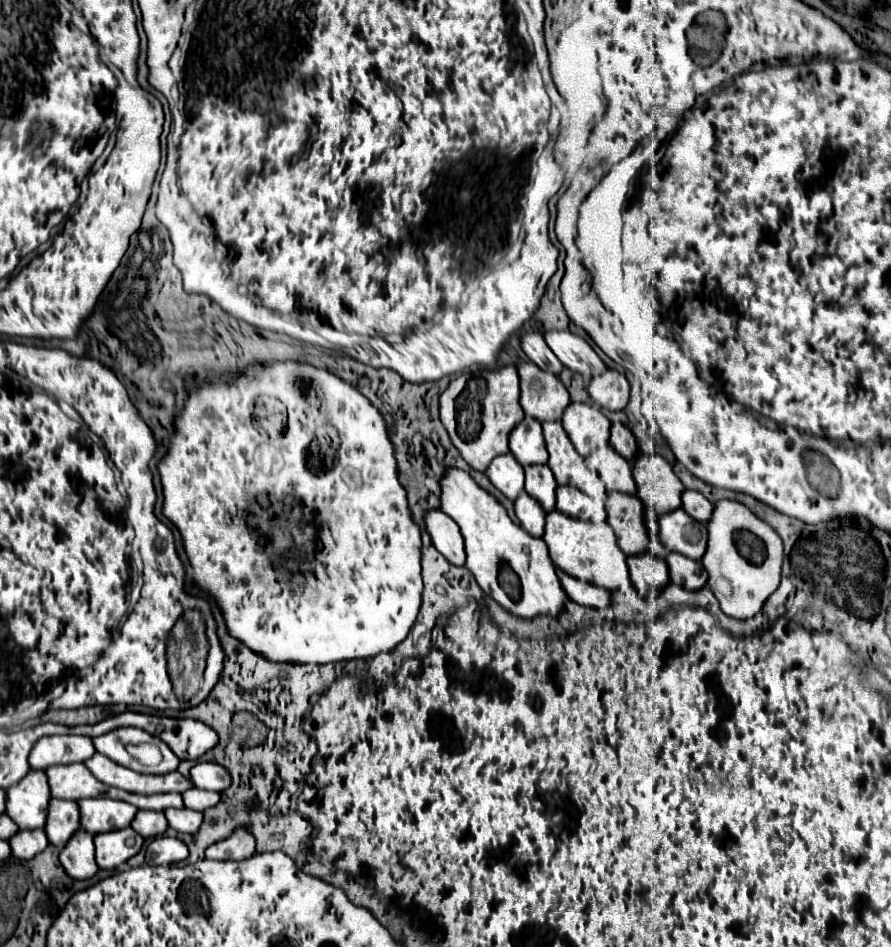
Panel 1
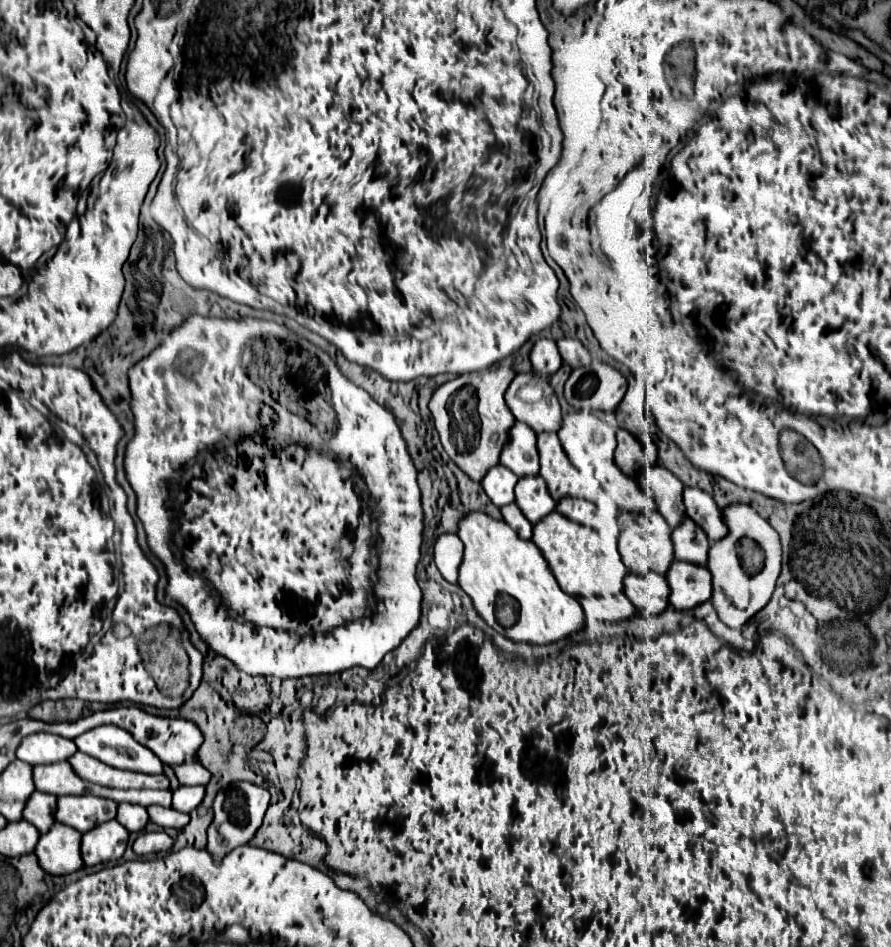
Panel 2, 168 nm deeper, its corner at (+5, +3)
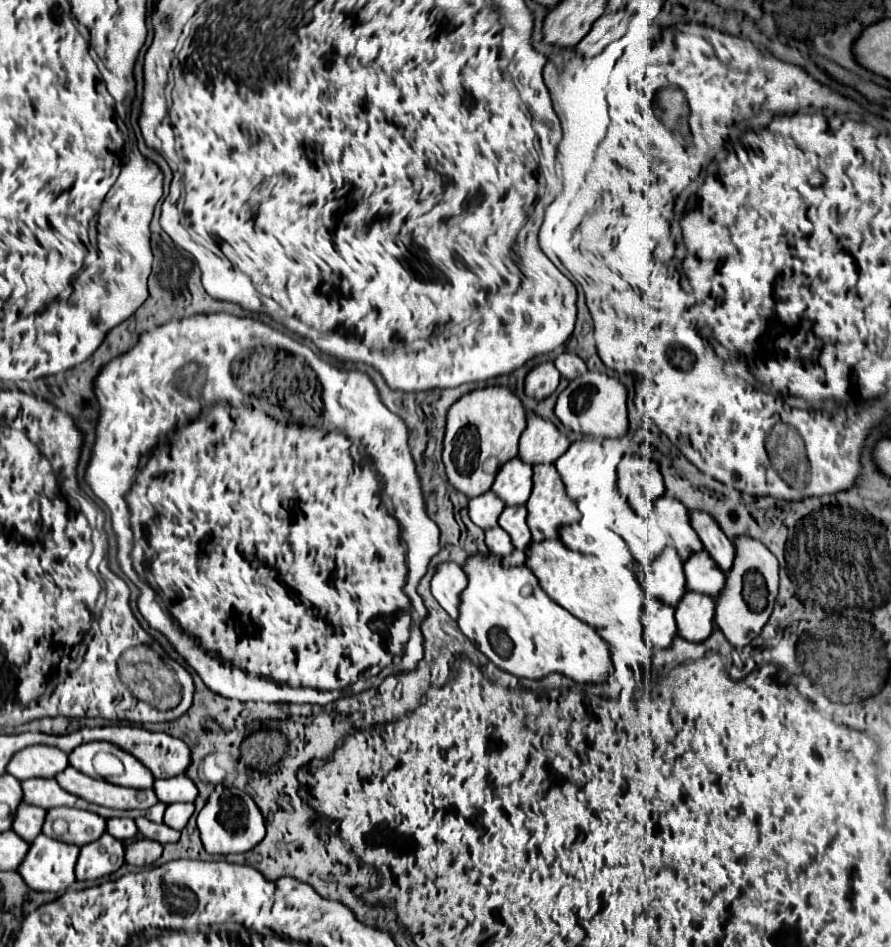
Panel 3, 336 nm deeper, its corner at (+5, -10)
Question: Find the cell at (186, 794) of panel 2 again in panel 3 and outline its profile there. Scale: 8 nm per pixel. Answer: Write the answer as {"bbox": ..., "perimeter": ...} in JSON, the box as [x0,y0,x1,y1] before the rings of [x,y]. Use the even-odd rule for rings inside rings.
{"bbox":[164,803,194,831],"perimeter":[[[172,803],[166,807],[164,823],[176,831],[182,831],[194,813],[194,803]]]}

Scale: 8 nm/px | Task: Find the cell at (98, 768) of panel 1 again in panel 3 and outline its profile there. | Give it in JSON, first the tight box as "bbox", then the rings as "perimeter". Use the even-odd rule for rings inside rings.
{"bbox":[54,767,158,809],"perimeter":[[[72,767],[64,769],[54,779],[68,793],[72,793],[76,797],[82,797],[90,803],[102,805],[102,807],[148,809],[150,805],[158,803],[152,789],[130,789],[130,787],[112,785],[104,779],[90,779],[88,775],[82,775],[80,771],[74,771]]]}

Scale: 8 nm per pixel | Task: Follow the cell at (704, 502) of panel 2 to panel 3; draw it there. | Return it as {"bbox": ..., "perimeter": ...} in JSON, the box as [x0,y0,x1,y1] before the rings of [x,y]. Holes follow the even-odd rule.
{"bbox":[690,511,734,573],"perimeter":[[[692,511],[690,521],[692,521],[692,527],[698,533],[700,541],[704,543],[706,551],[710,553],[710,557],[716,561],[716,565],[724,573],[728,573],[732,567],[732,561],[734,561],[734,545],[728,541],[728,537],[722,533],[722,529],[718,529],[718,523],[714,523],[712,517],[702,511]]]}

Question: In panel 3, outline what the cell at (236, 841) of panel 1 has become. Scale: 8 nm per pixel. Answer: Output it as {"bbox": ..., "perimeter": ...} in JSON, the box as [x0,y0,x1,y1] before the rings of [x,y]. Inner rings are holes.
{"bbox":[198,783,264,855],"perimeter":[[[222,783],[216,785],[214,793],[208,797],[204,809],[198,813],[198,831],[202,845],[208,853],[228,855],[228,853],[246,853],[256,847],[264,839],[264,817],[250,795],[236,787],[226,787]]]}

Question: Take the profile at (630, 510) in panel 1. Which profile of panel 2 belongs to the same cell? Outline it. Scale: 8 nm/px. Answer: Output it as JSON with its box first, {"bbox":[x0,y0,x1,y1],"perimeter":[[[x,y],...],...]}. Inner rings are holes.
{"bbox":[618,512,674,574],"perimeter":[[[620,512],[618,520],[622,526],[622,532],[618,538],[618,550],[620,550],[622,562],[626,564],[626,568],[636,574],[644,574],[644,572],[666,574],[666,570],[670,568],[670,564],[674,560],[674,548],[672,548],[672,540],[670,540],[672,528],[662,518],[660,518],[660,528],[658,528],[656,518],[652,524],[652,520],[640,512]]]}

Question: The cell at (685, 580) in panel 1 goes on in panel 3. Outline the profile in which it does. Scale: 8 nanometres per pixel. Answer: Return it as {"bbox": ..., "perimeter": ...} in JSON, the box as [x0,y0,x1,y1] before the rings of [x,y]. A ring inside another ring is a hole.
{"bbox":[676,591,714,643],"perimeter":[[[688,591],[676,609],[678,635],[692,643],[702,643],[714,631],[714,599]]]}

